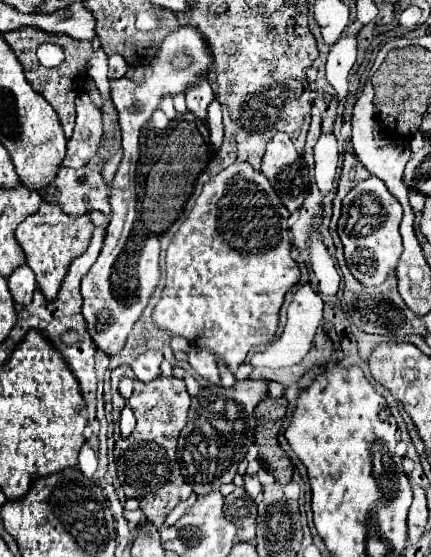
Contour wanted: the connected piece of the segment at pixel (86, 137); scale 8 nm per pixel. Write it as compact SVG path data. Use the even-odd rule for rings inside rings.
M81 94L77 98L75 132L69 138L63 166L69 166L69 168L85 166L95 156L99 140L101 140L101 112L89 100L87 94Z

